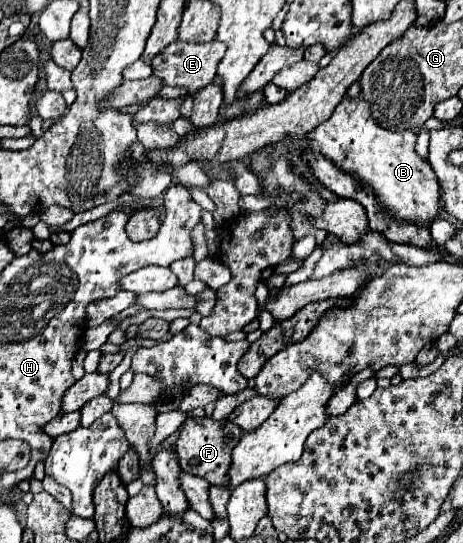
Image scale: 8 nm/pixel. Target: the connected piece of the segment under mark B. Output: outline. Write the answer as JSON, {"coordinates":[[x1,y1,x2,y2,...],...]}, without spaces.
{"coordinates":[[343,98,341,104,333,110,331,118,321,122,313,130,313,140,317,140,319,150,321,150,323,156,333,160,341,170,357,176,357,180,361,184,371,186,375,190,381,206,387,212,391,212,397,220,409,220,409,222,415,222,419,226,429,226,429,222,437,216,437,210,441,206,437,178,433,178,433,170,431,170,429,162,421,160,415,154,415,134,411,130,391,132,391,130,385,130,385,128,377,126,371,112,369,112,369,104,365,100,361,100,361,98]]}

